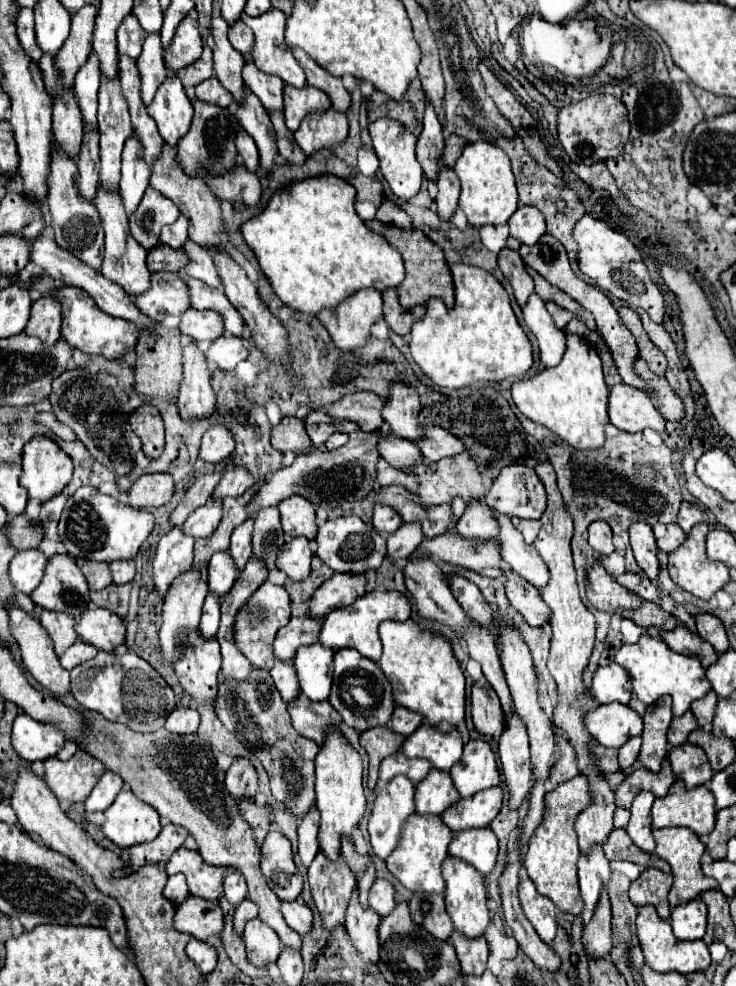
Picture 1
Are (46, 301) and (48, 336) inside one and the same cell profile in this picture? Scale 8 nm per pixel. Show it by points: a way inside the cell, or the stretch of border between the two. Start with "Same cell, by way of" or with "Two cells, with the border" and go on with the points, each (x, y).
Same cell, by way of (57, 322), (49, 337)

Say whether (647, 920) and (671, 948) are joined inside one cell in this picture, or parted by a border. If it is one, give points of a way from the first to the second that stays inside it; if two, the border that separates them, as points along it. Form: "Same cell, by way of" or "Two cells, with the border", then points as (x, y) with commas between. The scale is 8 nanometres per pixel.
Same cell, by way of (661, 930)

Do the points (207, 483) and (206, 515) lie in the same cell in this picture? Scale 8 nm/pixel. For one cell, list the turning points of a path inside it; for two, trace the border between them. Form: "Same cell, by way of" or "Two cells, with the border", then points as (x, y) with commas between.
Two cells, with the border (181, 527), (181, 524), (197, 508), (204, 506), (204, 503), (207, 503), (209, 498), (212, 497)

